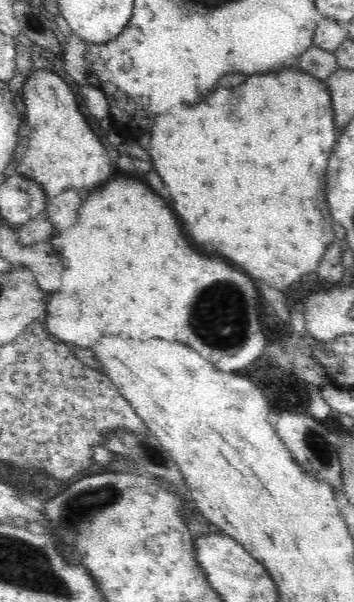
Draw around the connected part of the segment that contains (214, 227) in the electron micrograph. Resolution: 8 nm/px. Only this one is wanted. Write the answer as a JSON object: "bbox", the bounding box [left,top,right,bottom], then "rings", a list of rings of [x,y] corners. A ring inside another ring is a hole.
{"bbox":[150,70,337,294],"rings":[[[282,70],[282,72],[262,74],[262,76],[250,76],[248,82],[238,90],[218,88],[204,102],[200,102],[192,108],[186,108],[186,110],[174,108],[168,118],[158,118],[158,122],[152,130],[150,158],[152,158],[154,170],[160,174],[160,178],[164,180],[166,188],[172,194],[172,204],[176,204],[176,206],[172,206],[172,210],[180,218],[184,232],[202,252],[206,252],[210,256],[226,258],[226,260],[238,264],[252,278],[272,282],[272,284],[276,284],[276,288],[280,292],[292,294],[292,291],[288,291],[290,286],[294,282],[300,282],[306,274],[316,273],[329,244],[336,241],[336,234],[332,230],[332,216],[330,216],[328,204],[326,204],[326,190],[324,190],[326,180],[324,180],[324,176],[326,176],[330,152],[337,144],[337,140],[332,98],[325,82],[316,79],[312,74],[302,74],[300,70]]]}

